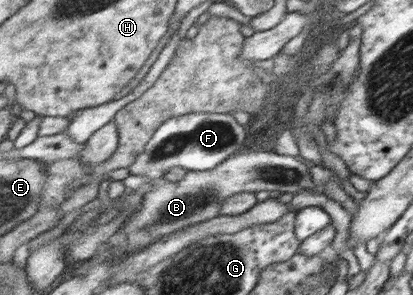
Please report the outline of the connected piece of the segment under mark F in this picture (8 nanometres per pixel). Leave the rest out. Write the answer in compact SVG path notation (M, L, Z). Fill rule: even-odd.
M230 113L187 114L171 118L155 132L136 162L129 166L130 174L146 178L162 178L170 168L180 166L186 171L211 171L234 153L244 150L249 128L236 122Z

